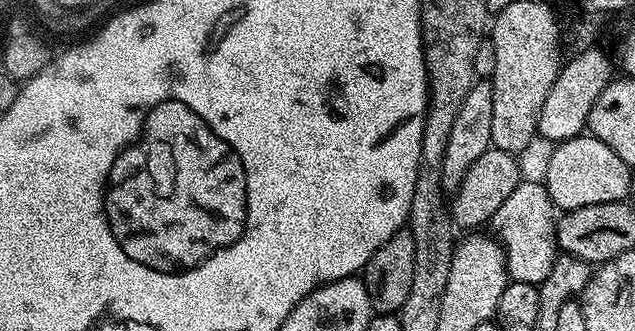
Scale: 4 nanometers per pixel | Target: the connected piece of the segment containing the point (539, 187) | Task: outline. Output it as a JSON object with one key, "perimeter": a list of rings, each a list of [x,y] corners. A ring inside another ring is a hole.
{"perimeter":[[[526,178],[515,189],[515,193],[511,193],[507,201],[503,201],[499,213],[495,213],[491,220],[491,227],[494,227],[492,230],[496,238],[505,249],[505,266],[509,269],[512,282],[540,285],[547,273],[551,273],[551,265],[559,254],[557,221],[558,216],[544,182],[537,180],[536,183],[535,180]]]}

